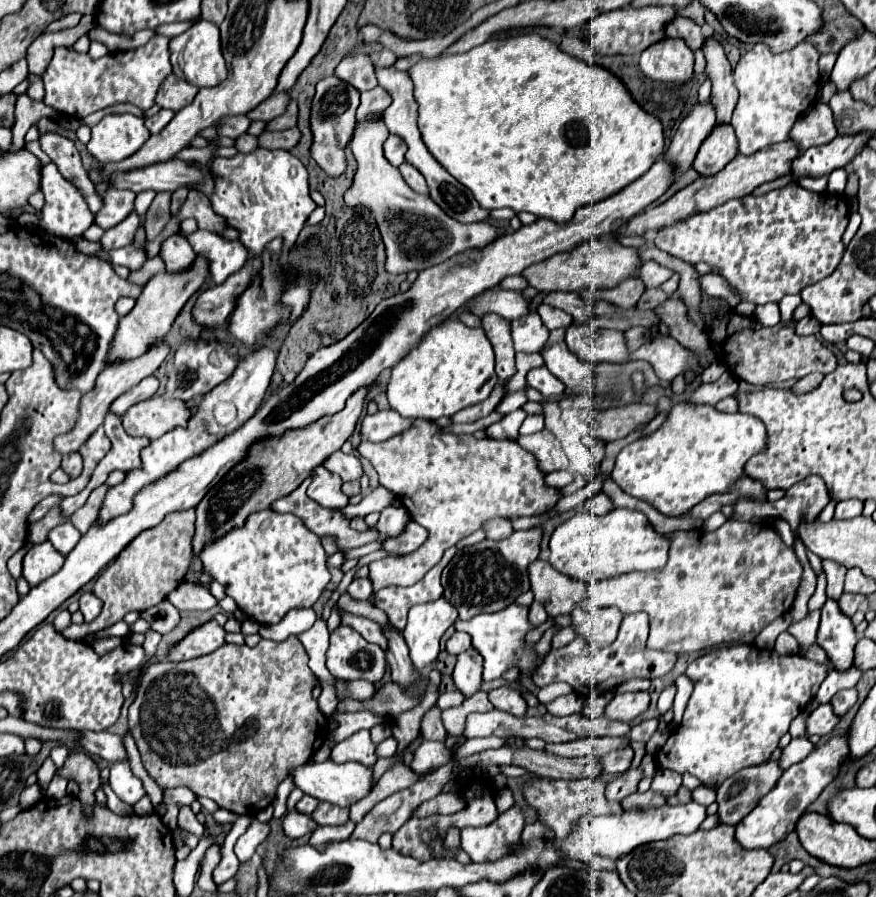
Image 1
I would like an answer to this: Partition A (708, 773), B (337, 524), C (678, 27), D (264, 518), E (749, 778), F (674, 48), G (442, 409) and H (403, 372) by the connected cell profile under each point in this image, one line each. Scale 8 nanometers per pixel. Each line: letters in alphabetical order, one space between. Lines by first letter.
A
B
C
D
E
F
G H

